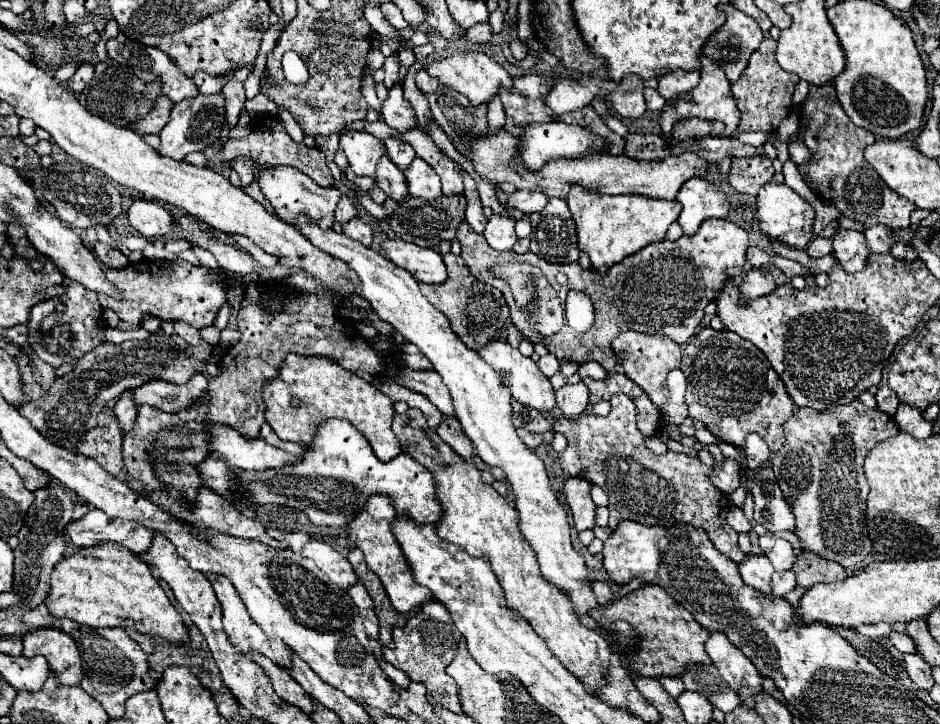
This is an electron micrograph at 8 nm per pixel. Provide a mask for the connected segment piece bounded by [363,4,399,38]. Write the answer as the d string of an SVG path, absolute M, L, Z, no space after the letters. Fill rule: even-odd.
M365 4L363 16L365 16L365 20L371 24L371 28L377 34L387 36L387 38L399 38L399 32L385 20L385 16L379 12L379 6L377 4Z

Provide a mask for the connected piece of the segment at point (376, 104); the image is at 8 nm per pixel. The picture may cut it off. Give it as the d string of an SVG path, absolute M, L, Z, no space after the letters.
M370 74L366 75L362 79L361 83L362 94L369 107L381 112L381 101L378 99L375 92L375 82Z

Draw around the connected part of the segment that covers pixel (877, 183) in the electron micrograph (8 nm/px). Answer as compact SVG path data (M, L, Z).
M809 86L809 96L803 100L803 116L809 124L803 140L813 158L807 164L801 164L799 172L809 188L813 188L825 202L837 206L837 210L847 218L863 222L865 228L871 228L875 224L885 224L889 228L907 228L915 204L897 196L867 164L863 158L863 148L867 144L873 144L875 136L849 120L835 96L835 86Z

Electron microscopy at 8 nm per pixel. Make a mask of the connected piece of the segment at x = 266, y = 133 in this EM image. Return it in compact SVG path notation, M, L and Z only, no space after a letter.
M257 116L253 118L255 124L255 130L247 136L247 138L229 138L223 142L223 160L229 164L233 158L237 156L251 156L253 162L255 162L255 176L259 172L259 166L293 166L301 172L305 172L309 178L313 178L319 186L333 186L333 176L329 172L329 166L327 166L327 160L325 160L325 154L319 152L317 148L307 148L305 144L297 144L291 140L291 136L285 132L279 116Z

